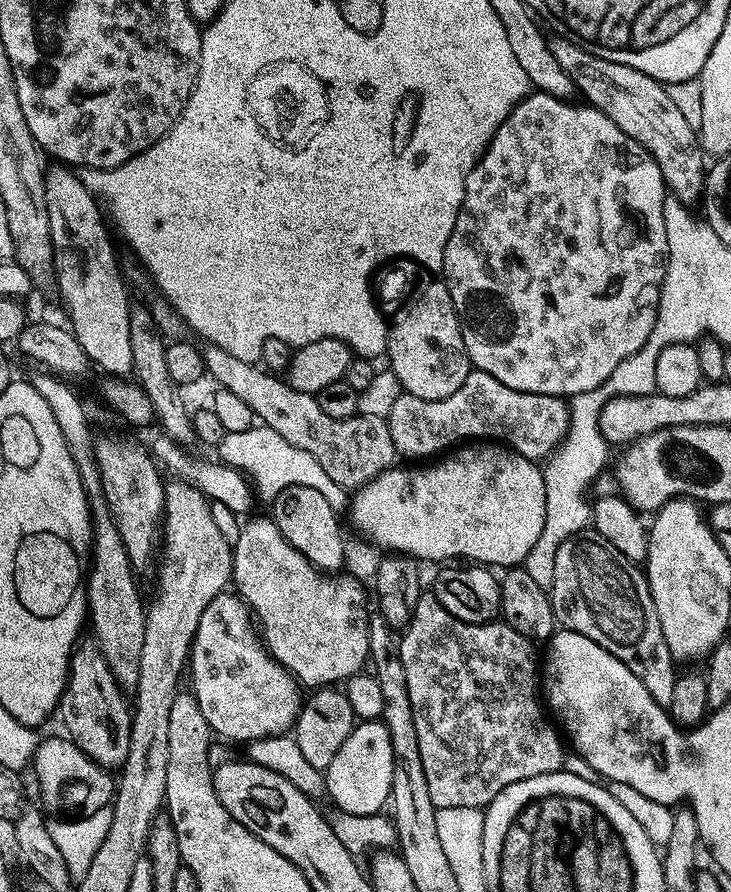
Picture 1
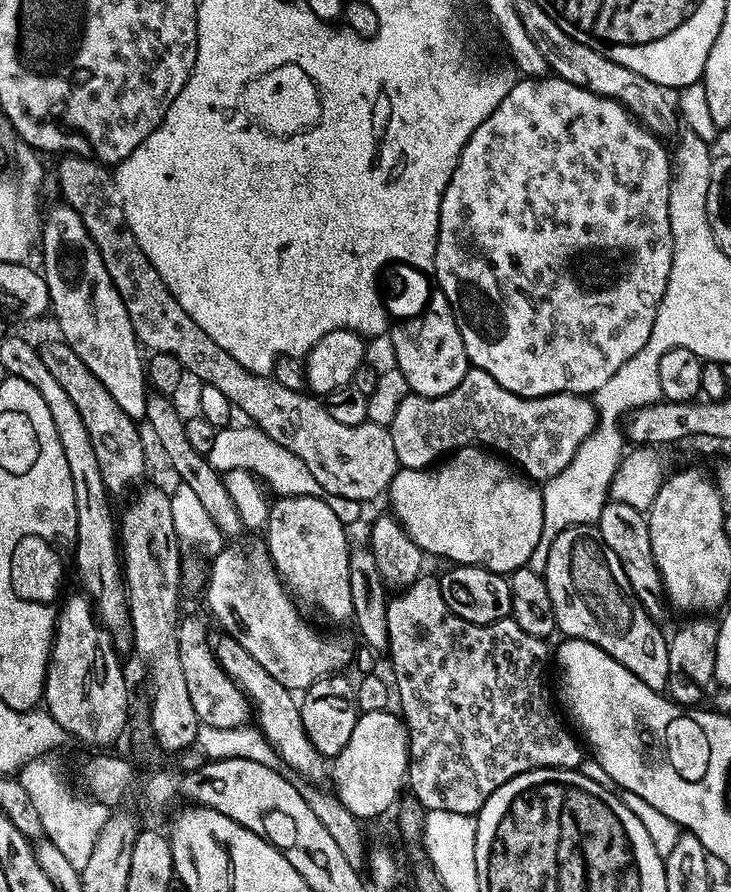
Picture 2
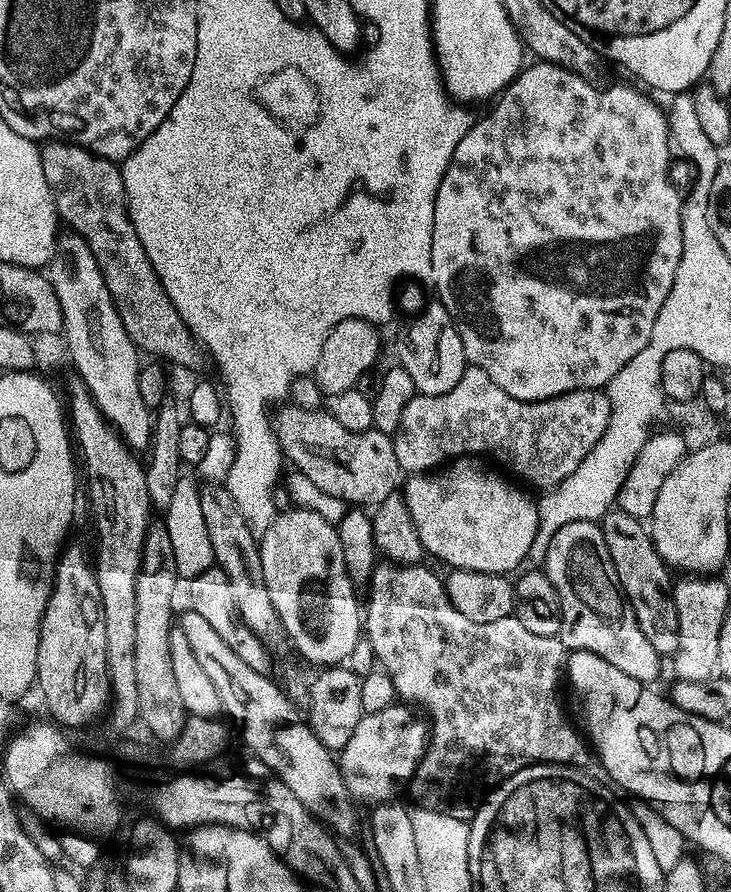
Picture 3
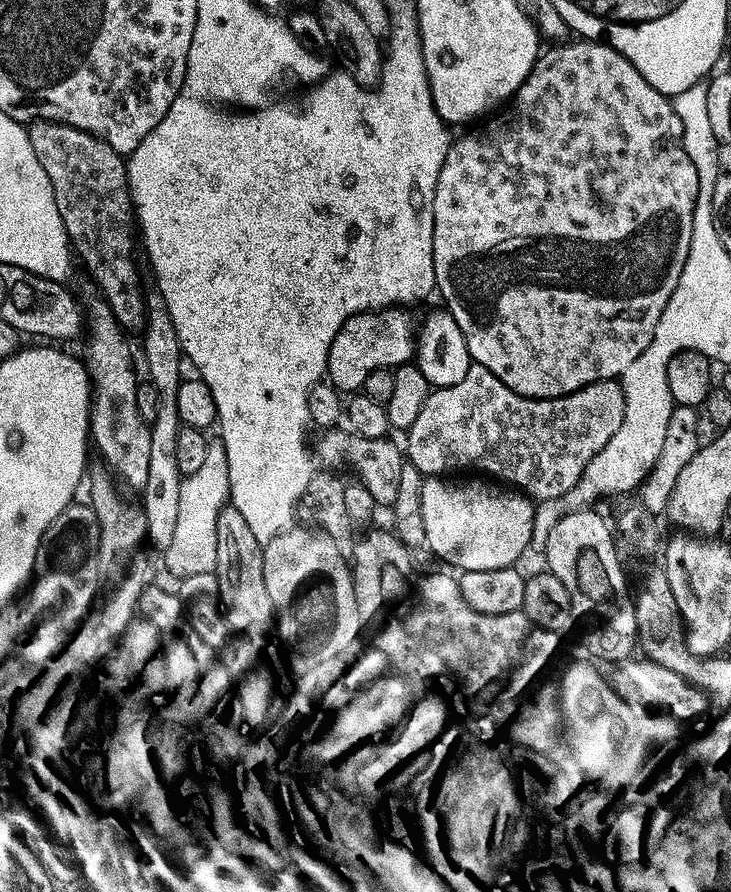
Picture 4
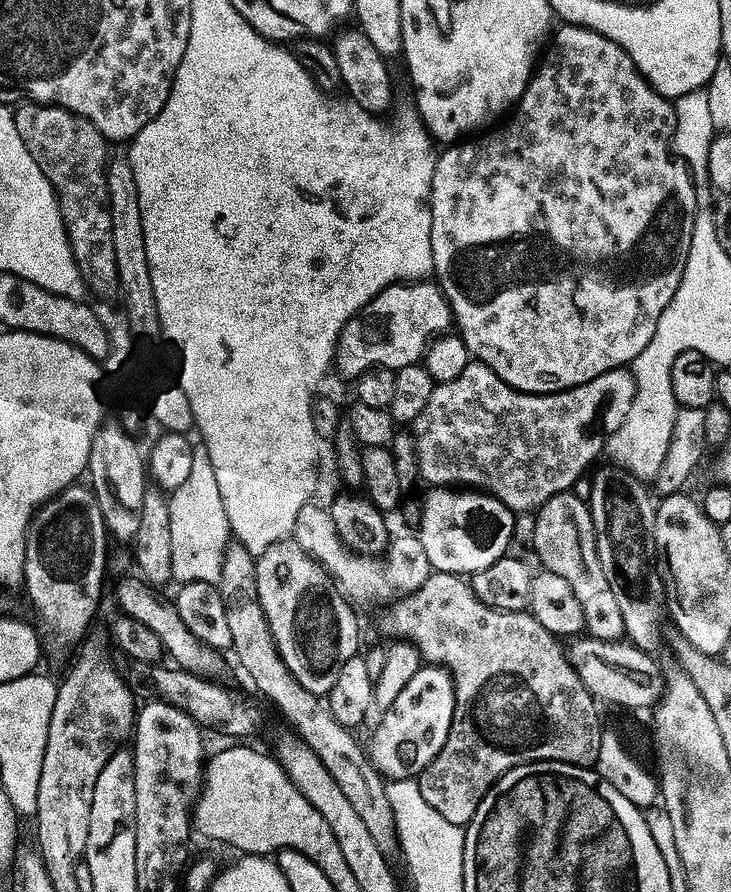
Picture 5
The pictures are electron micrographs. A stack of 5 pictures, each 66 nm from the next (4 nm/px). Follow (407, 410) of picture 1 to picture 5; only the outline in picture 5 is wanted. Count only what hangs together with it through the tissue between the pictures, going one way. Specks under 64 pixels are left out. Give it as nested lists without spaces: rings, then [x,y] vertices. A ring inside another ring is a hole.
[[[469,362],[466,370],[462,370],[462,374],[458,378],[454,378],[454,382],[437,384],[434,398],[430,398],[426,410],[422,410],[422,414],[416,419],[414,435],[418,446],[420,474],[423,483],[438,488],[459,486],[464,490],[479,490],[496,500],[501,500],[511,512],[523,514],[523,512],[533,511],[532,513],[535,513],[543,508],[546,502],[550,502],[550,498],[560,496],[564,492],[572,492],[575,489],[574,486],[583,478],[584,471],[605,451],[606,437],[612,437],[624,425],[626,418],[630,418],[630,406],[634,406],[635,397],[636,380],[631,371],[623,368],[614,370],[610,374],[602,374],[602,378],[594,378],[594,382],[586,382],[586,386],[571,388],[568,392],[556,392],[552,396],[531,396],[529,392],[519,392],[506,382],[502,382],[502,378],[498,378],[498,374],[494,374],[494,370],[490,370],[490,366],[479,362]]]

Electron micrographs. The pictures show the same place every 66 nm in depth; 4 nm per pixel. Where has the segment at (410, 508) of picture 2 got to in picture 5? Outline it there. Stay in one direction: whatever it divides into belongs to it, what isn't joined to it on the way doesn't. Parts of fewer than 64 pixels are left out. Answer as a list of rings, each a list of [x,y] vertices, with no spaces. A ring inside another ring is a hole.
[[[433,487],[429,492],[432,493],[422,500],[418,535],[436,572],[471,578],[482,570],[490,570],[490,566],[509,555],[518,516],[501,500],[479,490]]]

